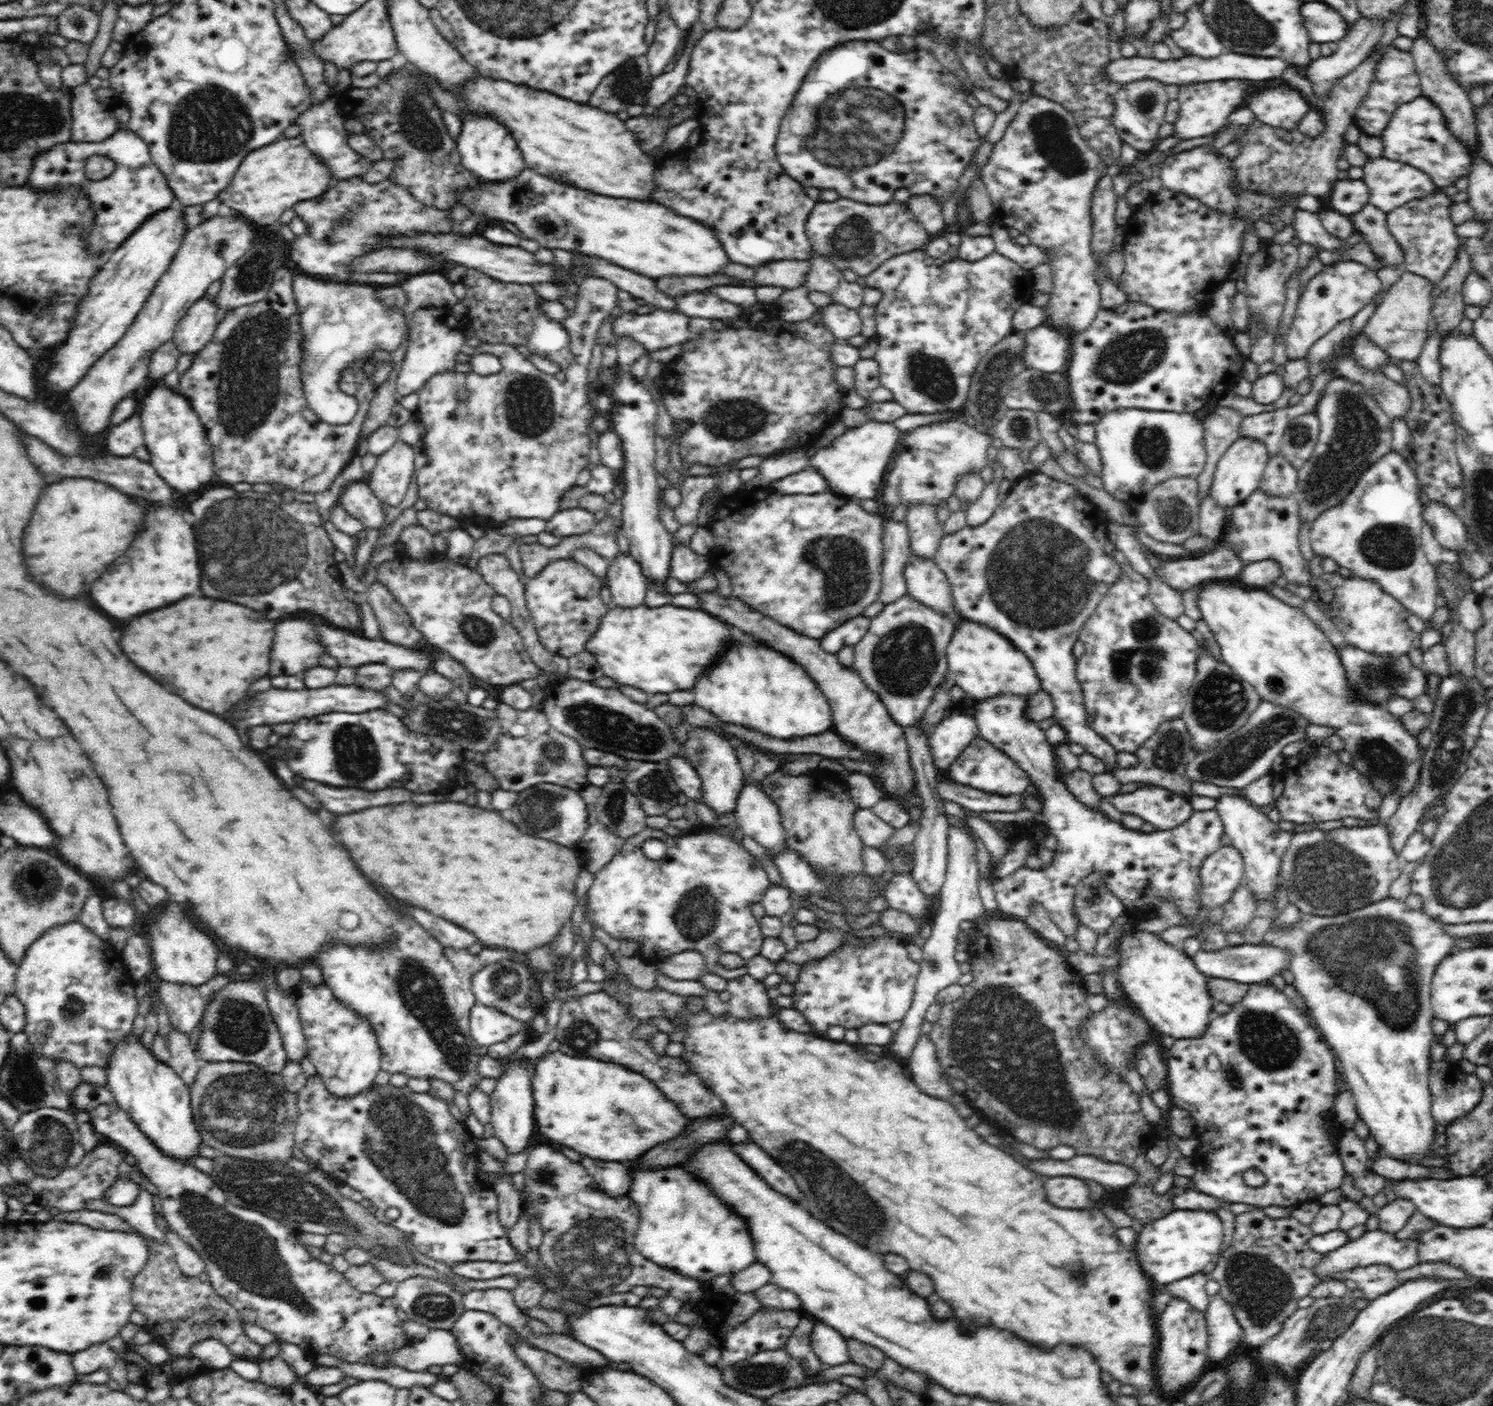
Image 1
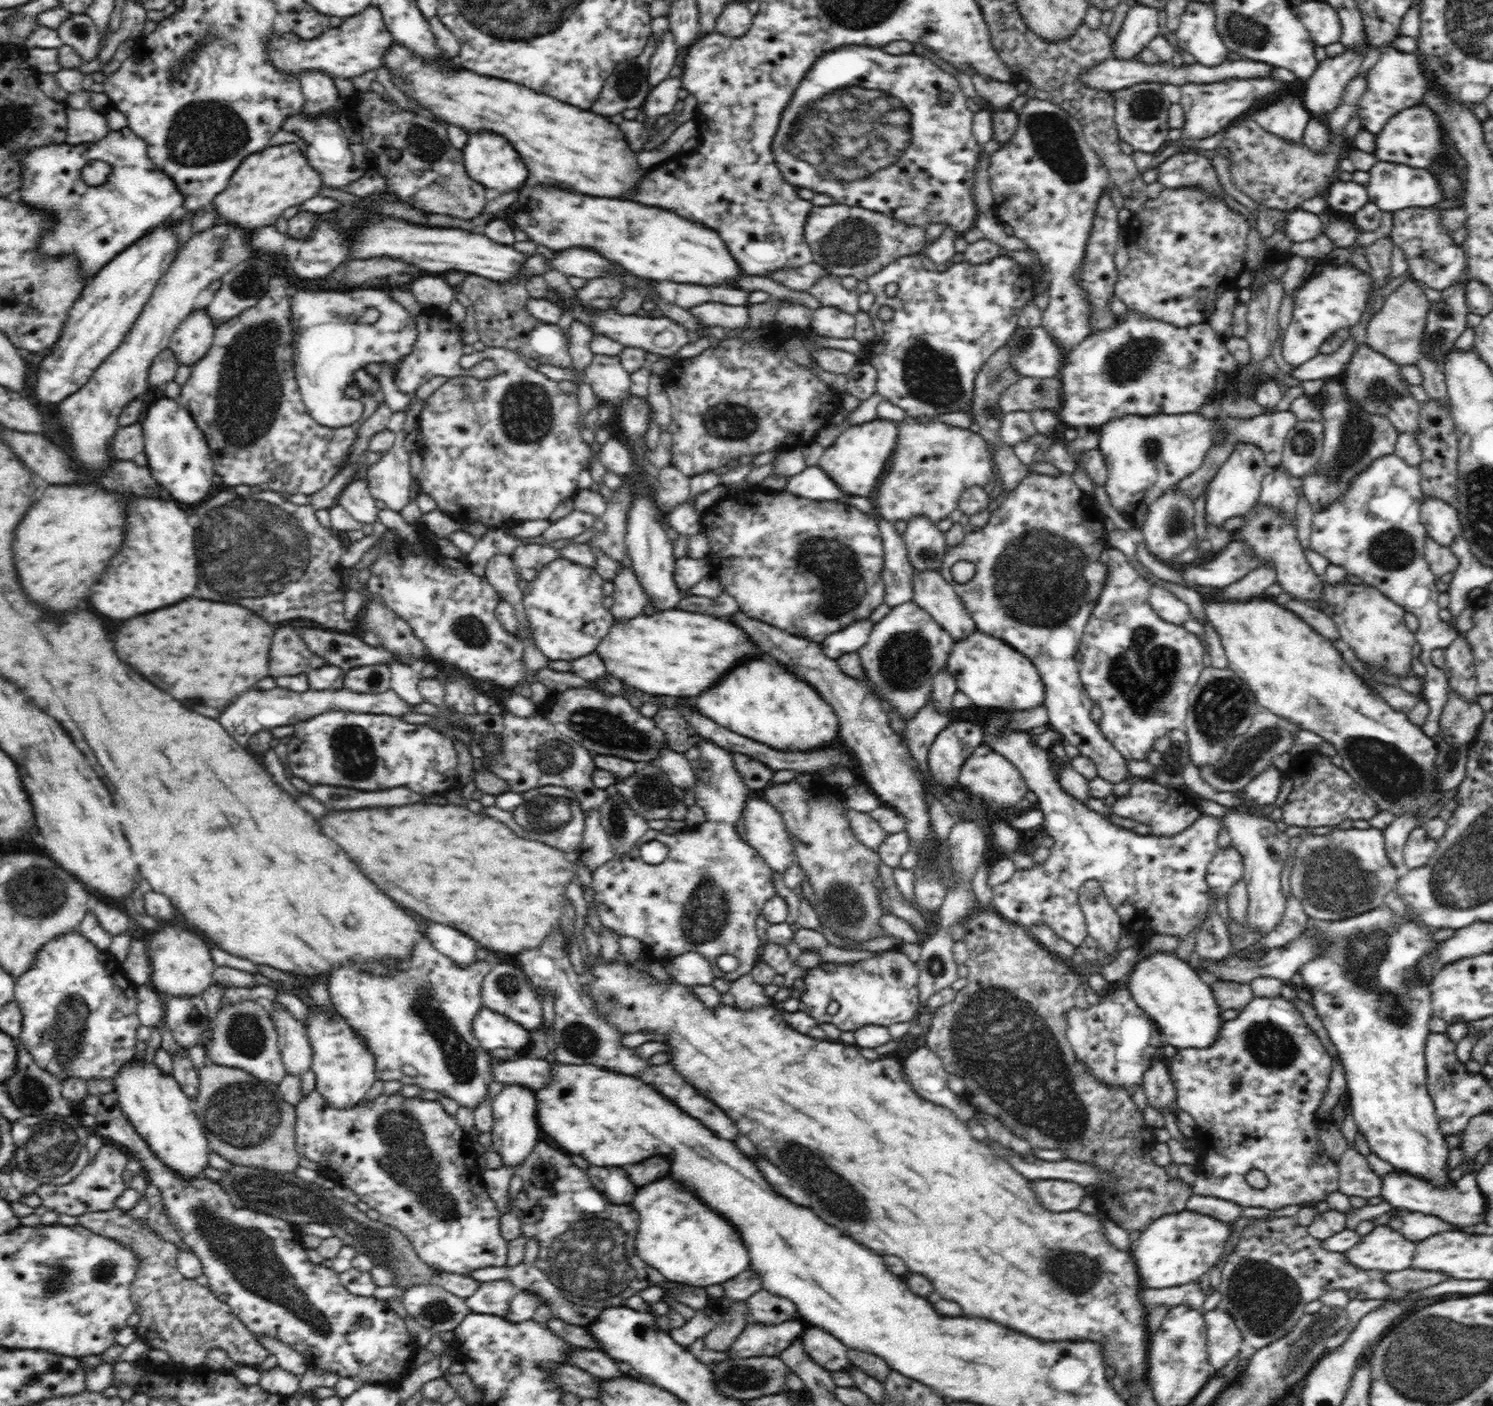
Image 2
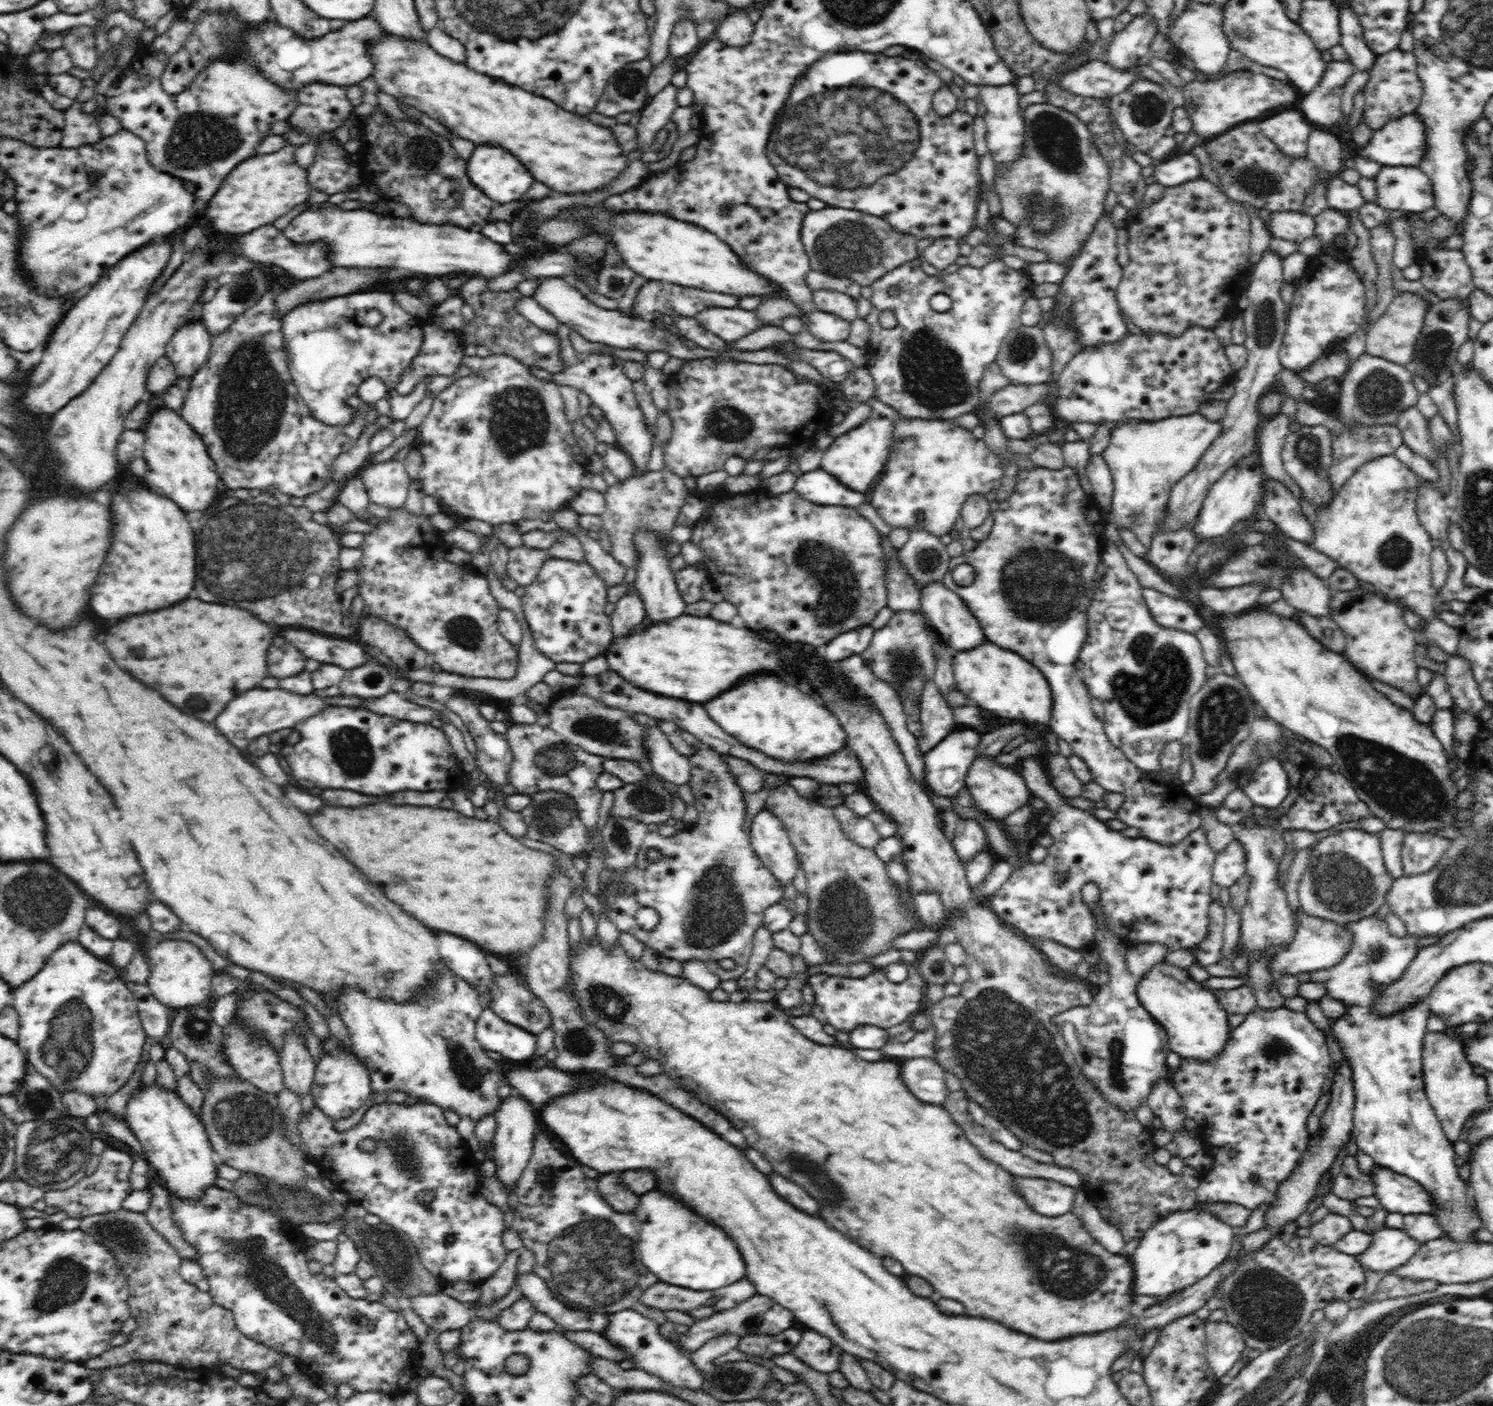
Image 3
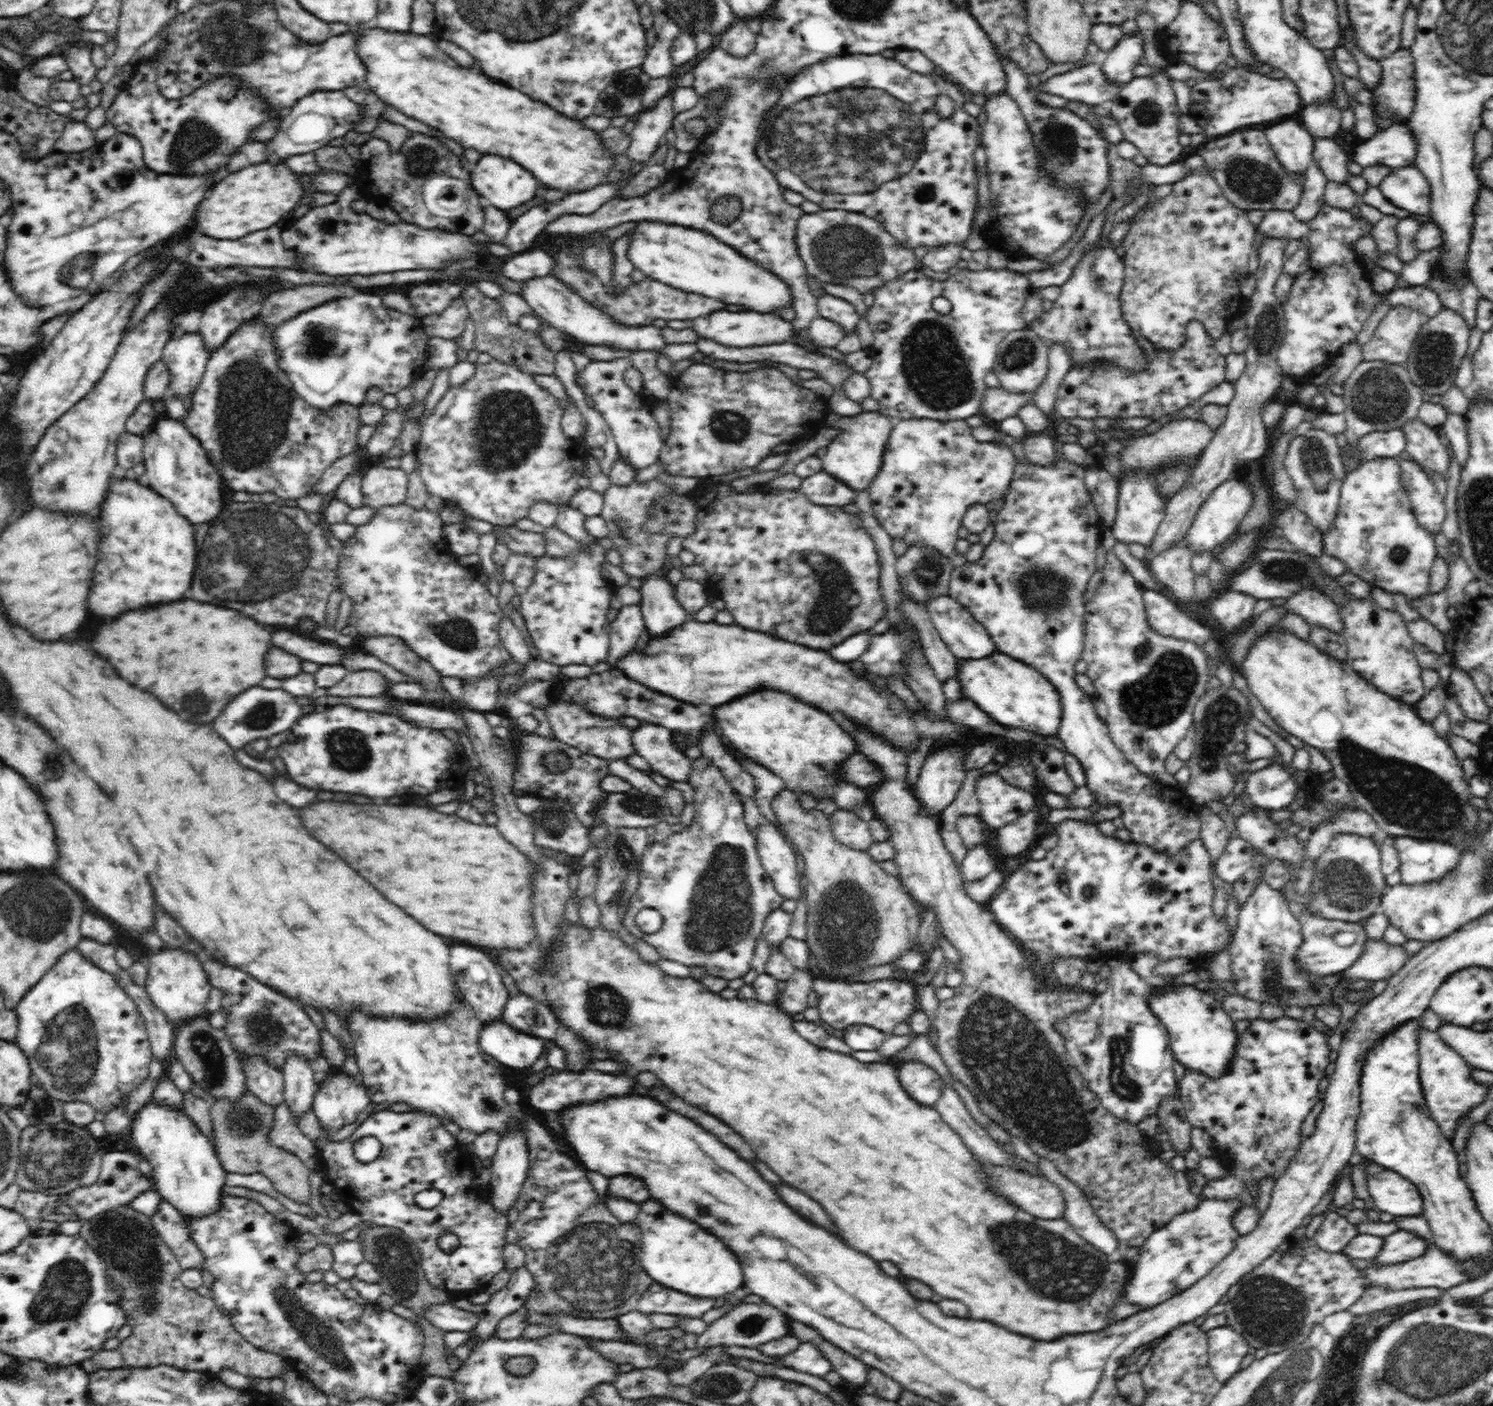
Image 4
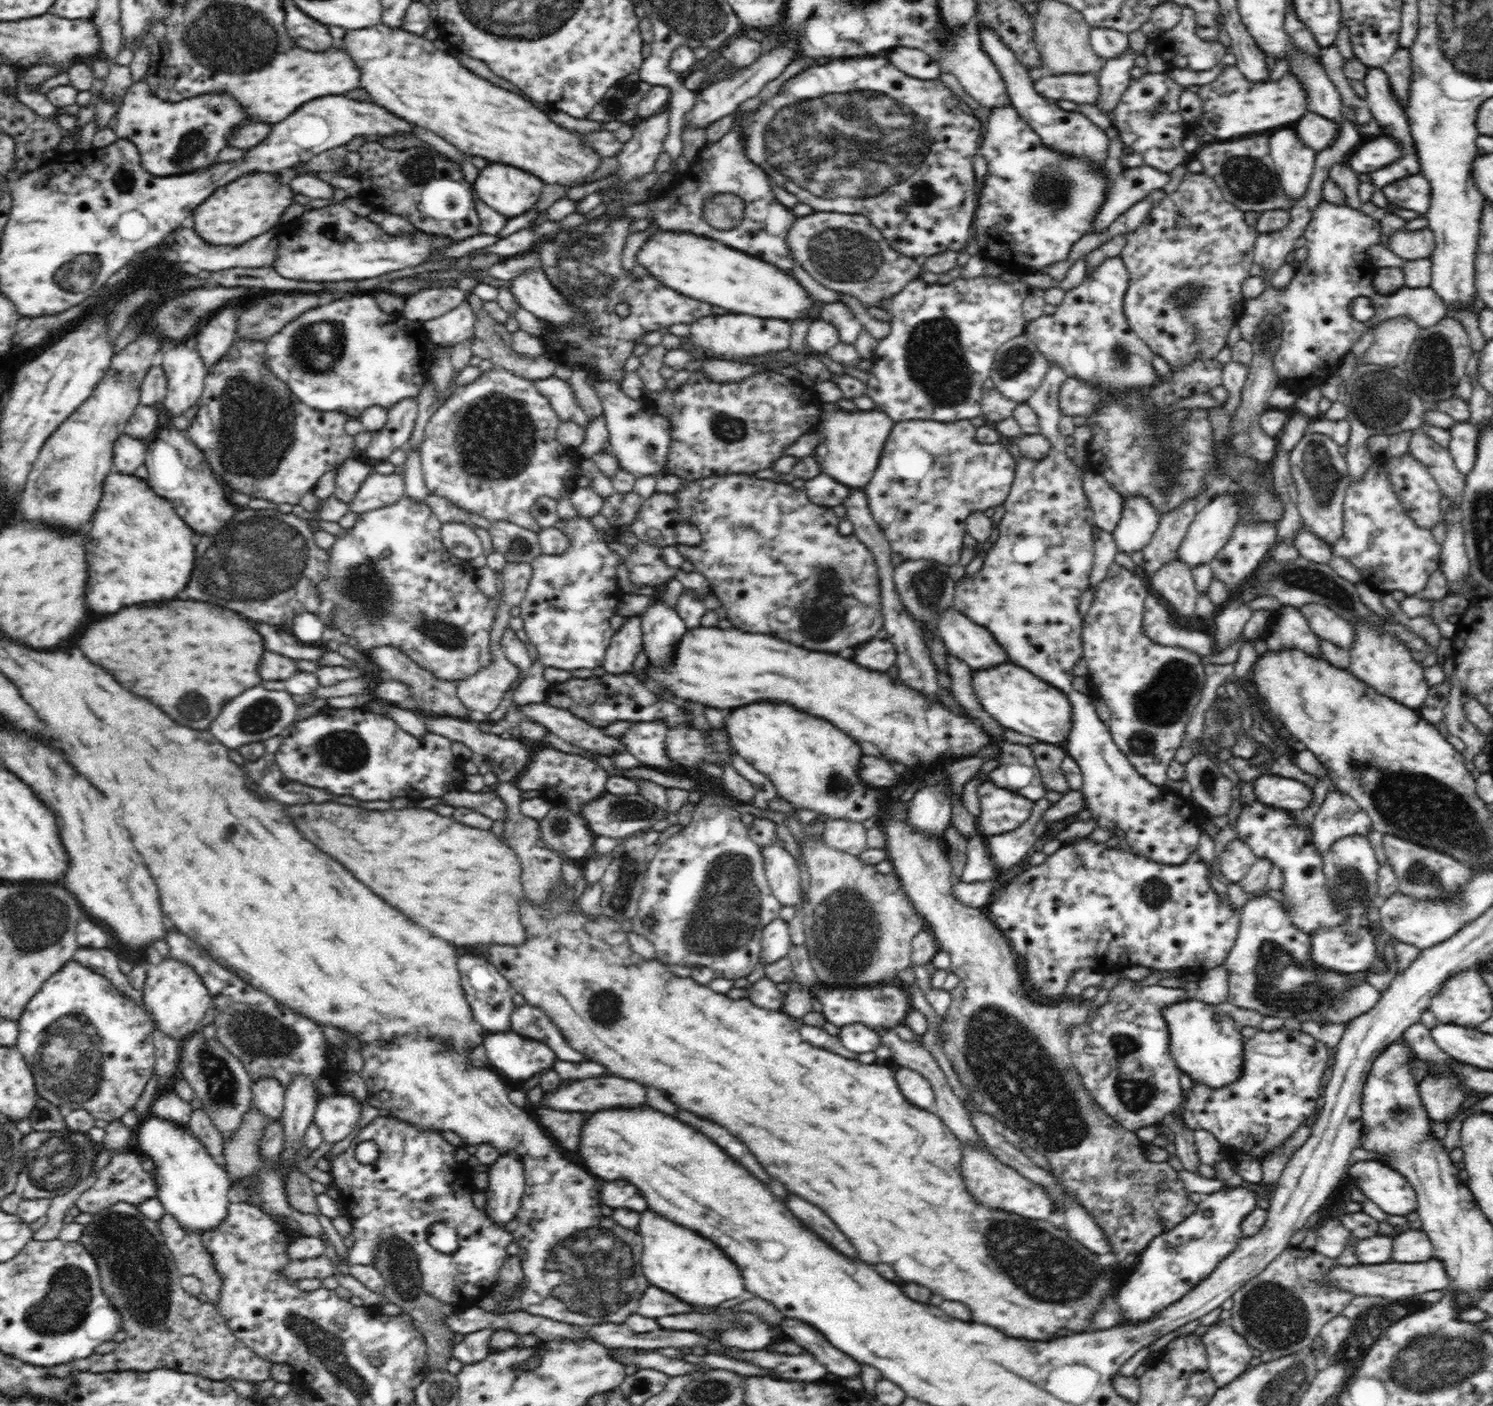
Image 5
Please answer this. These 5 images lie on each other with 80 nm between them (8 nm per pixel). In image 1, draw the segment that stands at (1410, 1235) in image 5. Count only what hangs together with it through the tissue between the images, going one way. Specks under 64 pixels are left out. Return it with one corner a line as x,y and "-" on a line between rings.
1380,1228
1374,1231
1365,1231
1362,1236
1352,1241
1349,1240
1348,1244
1344,1244
1338,1250
1332,1250
1332,1252
1324,1254
1324,1258
1320,1262
1316,1262
1318,1266
1314,1268
1314,1275
1318,1273
1318,1277
1329,1278
1332,1273
1370,1266
1370,1264
1389,1266
1389,1268
1396,1271
1406,1270
1421,1263
1417,1244
1418,1240
1416,1238
1400,1240
1396,1235
1386,1233

